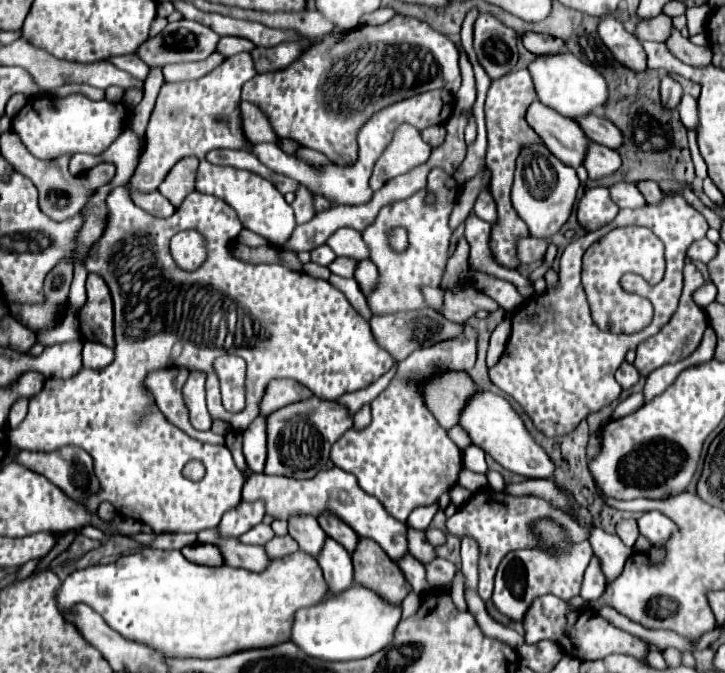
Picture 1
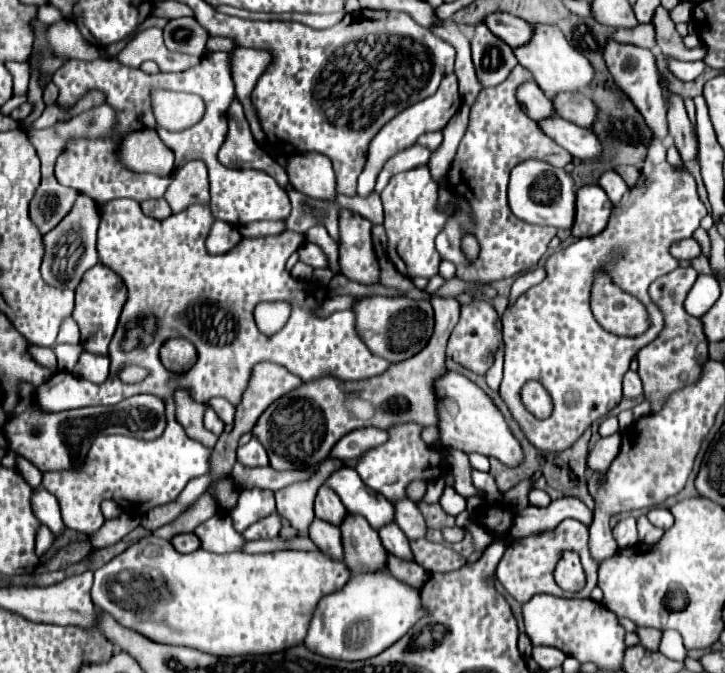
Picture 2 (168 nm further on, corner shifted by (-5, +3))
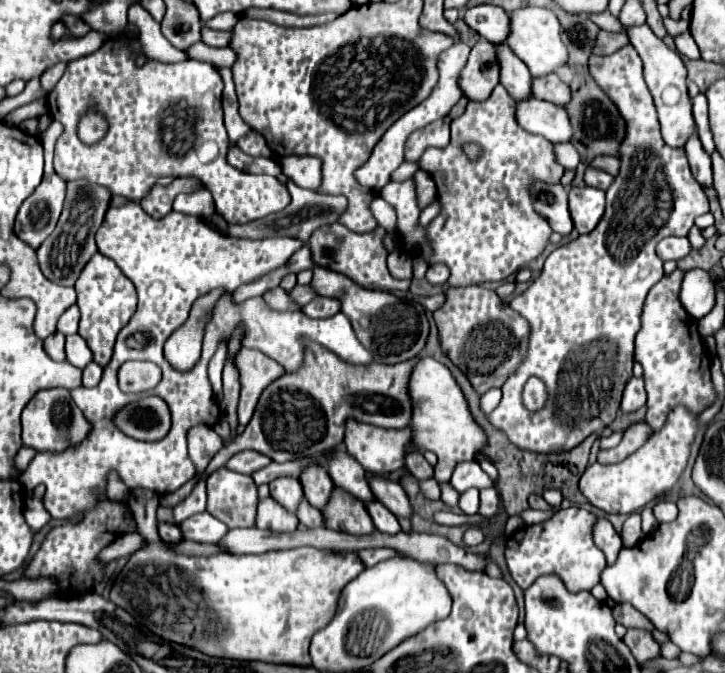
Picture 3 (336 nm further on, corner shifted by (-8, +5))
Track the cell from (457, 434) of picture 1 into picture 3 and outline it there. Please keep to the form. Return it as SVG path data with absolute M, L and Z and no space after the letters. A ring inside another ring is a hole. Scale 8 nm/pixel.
M346 422L346 438L344 446L348 454L352 454L366 472L388 474L400 470L400 452L404 454L404 446L410 440L412 430L386 430L370 424Z

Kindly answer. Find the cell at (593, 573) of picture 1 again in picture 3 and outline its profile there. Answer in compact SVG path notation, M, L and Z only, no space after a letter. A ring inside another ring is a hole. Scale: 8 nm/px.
M678 406L670 412L666 426L660 432L654 432L650 440L640 450L630 454L624 462L612 466L602 466L598 462L590 464L580 478L580 492L594 508L602 512L636 512L638 502L634 498L644 498L646 506L658 494L668 492L676 484L686 468L696 428L696 414L690 414L684 406Z

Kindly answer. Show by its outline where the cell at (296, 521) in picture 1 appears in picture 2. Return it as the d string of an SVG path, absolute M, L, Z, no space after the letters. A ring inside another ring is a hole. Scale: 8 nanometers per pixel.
M327 458L323 460L323 464L319 466L319 472L305 482L297 482L291 486L285 486L281 490L275 492L275 500L277 500L277 512L283 514L283 518L289 520L289 524L301 534L307 536L309 534L309 526L311 520L315 520L315 512L313 512L313 502L315 502L315 494L319 490L319 486L325 482L325 478L344 467L344 463L337 458Z

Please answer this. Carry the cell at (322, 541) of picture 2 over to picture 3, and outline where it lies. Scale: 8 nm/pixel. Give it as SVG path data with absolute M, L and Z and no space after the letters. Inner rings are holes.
M302 500L302 506L298 506L298 520L308 526L308 528L318 528L318 526L324 526L324 520L322 520L322 512L314 506L310 506L306 500Z

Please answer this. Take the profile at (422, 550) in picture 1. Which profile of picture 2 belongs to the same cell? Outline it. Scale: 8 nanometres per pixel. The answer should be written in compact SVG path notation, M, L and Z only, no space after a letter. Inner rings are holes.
M401 500L395 504L395 524L409 540L419 540L427 534L425 518L413 500Z

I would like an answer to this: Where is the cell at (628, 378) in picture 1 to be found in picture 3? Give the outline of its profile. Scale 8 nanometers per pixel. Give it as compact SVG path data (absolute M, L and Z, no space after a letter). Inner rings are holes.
M632 378L626 388L624 388L624 396L622 396L622 404L620 410L624 414L628 412L636 412L638 408L642 408L646 404L646 390L644 390L644 380L642 378Z

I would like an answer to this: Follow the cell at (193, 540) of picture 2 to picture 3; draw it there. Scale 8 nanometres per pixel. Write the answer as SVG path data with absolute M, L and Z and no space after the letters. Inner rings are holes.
M158 522L158 534L164 542L178 542L182 540L180 528L176 524L166 524L166 522Z

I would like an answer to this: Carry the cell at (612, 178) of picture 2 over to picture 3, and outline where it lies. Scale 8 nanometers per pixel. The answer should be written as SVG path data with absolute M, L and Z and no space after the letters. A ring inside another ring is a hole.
M586 168L586 172L584 172L584 182L586 182L586 186L592 186L592 188L608 190L608 186L612 184L612 180L614 180L614 176L610 176L610 174L604 172L604 170Z

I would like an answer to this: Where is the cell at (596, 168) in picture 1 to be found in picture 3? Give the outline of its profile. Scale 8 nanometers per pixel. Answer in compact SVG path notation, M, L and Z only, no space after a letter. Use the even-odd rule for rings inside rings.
M532 96L526 102L516 102L516 120L524 130L540 134L550 142L570 142L572 138L566 110L552 102L542 102Z

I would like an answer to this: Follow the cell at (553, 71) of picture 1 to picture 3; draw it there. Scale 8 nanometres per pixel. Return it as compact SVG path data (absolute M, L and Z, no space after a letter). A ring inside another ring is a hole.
M526 6L526 8L518 8L518 10L510 12L508 16L510 16L510 34L506 38L506 44L528 66L528 70L534 78L546 76L546 74L554 72L558 66L566 66L568 52L560 40L560 22L552 10Z

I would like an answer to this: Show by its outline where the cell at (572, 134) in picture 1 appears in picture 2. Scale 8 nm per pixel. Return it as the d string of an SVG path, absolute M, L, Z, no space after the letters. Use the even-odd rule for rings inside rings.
M525 82L523 86L519 86L517 90L517 100L521 106L525 106L525 112L531 120L539 122L539 120L547 120L547 118L553 118L555 116L555 106L553 106L553 100L547 98L543 94L543 90L533 82Z

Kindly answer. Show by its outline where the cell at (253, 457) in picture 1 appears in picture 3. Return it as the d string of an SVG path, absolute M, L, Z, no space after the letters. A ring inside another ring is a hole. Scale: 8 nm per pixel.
M244 450L244 452L238 452L234 454L228 462L226 462L226 468L228 470L234 470L234 472L240 472L240 474L252 474L264 466L268 466L272 460L264 454L258 454L254 450Z

